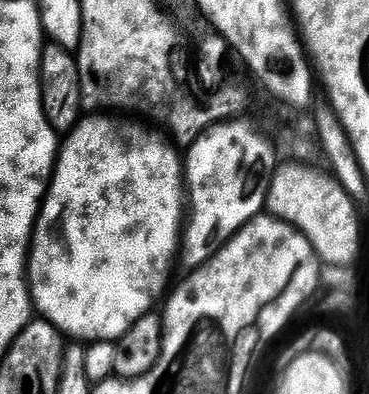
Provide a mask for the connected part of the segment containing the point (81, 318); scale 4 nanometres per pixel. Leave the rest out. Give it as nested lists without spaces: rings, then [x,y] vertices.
[[[89,114],[78,120],[77,127],[64,137],[57,153],[57,162],[53,170],[53,178],[49,182],[49,190],[41,201],[41,212],[37,216],[37,225],[33,228],[33,239],[29,246],[27,283],[34,309],[66,337],[74,336],[77,340],[116,342],[124,336],[126,330],[135,321],[154,311],[153,303],[160,298],[161,291],[169,280],[169,267],[173,264],[173,256],[175,260],[178,255],[179,241],[183,235],[183,160],[180,155],[177,157],[178,149],[164,135],[156,131],[148,132],[147,129],[137,125],[140,123],[124,124],[121,120],[124,119],[114,118],[109,114]]]

